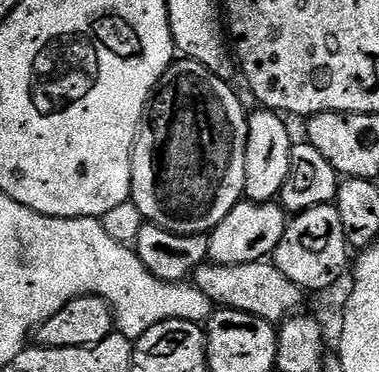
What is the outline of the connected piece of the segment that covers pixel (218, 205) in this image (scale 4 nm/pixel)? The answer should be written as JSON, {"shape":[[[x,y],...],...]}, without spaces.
{"shape":[[[189,59],[175,60],[164,71],[154,88],[154,96],[146,107],[132,155],[132,205],[146,216],[151,225],[159,225],[179,237],[197,233],[209,234],[211,229],[243,200],[244,163],[248,147],[248,113],[242,108],[235,86],[220,79],[200,63]]]}

